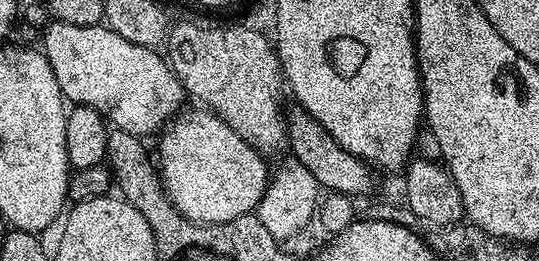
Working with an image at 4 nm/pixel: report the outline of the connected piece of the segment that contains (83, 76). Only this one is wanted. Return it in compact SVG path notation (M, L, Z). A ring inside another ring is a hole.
M50 20L44 26L43 33L45 33L43 52L51 63L51 71L55 71L61 96L73 105L86 105L99 110L113 129L122 129L131 135L144 138L145 133L156 134L166 128L170 118L182 112L181 104L187 101L186 91L181 86L181 80L173 73L168 60L162 54L160 57L156 48L131 43L104 24L72 25Z

